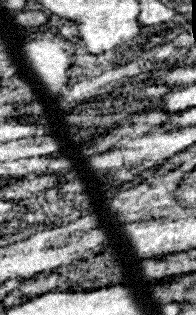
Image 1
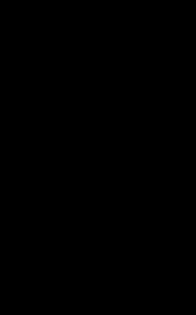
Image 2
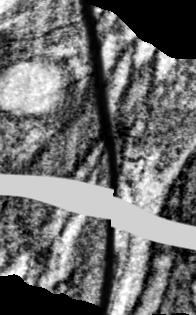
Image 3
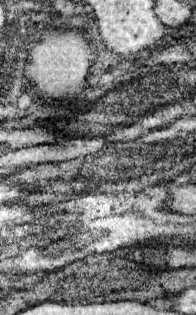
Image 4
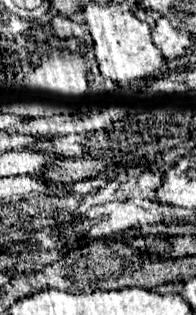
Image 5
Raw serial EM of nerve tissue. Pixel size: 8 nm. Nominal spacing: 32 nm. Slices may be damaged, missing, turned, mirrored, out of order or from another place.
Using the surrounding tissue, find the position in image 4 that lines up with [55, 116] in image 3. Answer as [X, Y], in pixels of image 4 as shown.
[83, 91]

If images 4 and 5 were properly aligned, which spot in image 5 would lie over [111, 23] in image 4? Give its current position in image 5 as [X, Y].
[108, 44]

